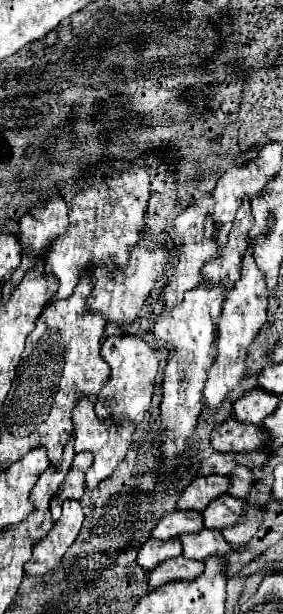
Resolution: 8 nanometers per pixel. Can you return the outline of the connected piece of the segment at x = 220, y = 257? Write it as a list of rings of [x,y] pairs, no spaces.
[[[246,196],[236,214],[228,242],[220,246],[218,252],[202,266],[202,276],[208,282],[216,282],[222,288],[234,286],[234,282],[240,278],[240,264],[248,248],[248,230],[251,225],[254,225],[254,218],[250,214],[250,198]]]

